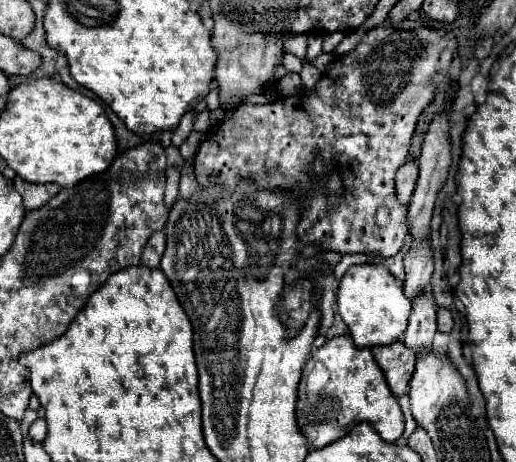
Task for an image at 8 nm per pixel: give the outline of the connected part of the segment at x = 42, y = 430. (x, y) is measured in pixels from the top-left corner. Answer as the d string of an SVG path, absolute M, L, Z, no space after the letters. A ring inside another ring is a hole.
M38 418L38 420L30 426L30 430L28 430L28 438L30 438L30 440L36 440L36 442L42 442L44 436L46 436L46 422L44 422L42 418Z

